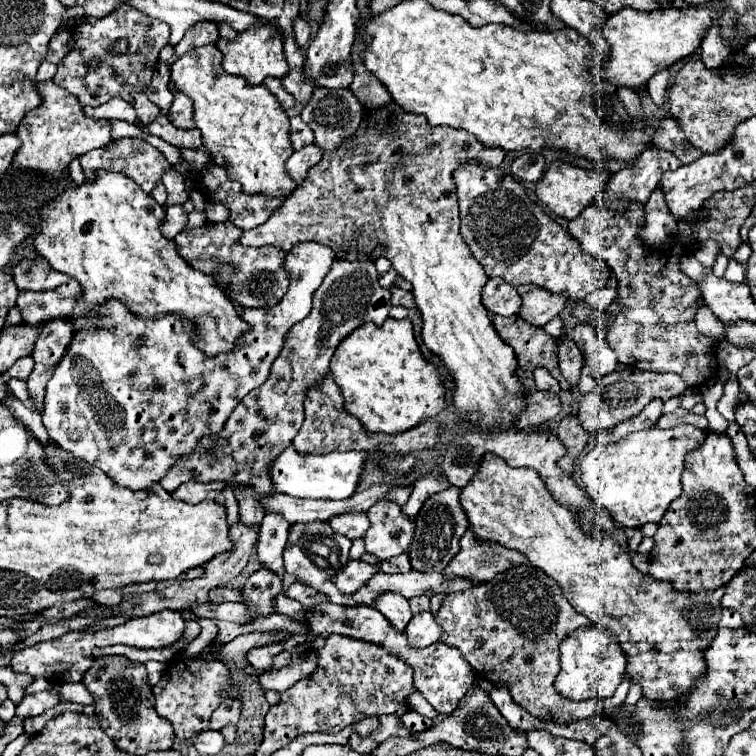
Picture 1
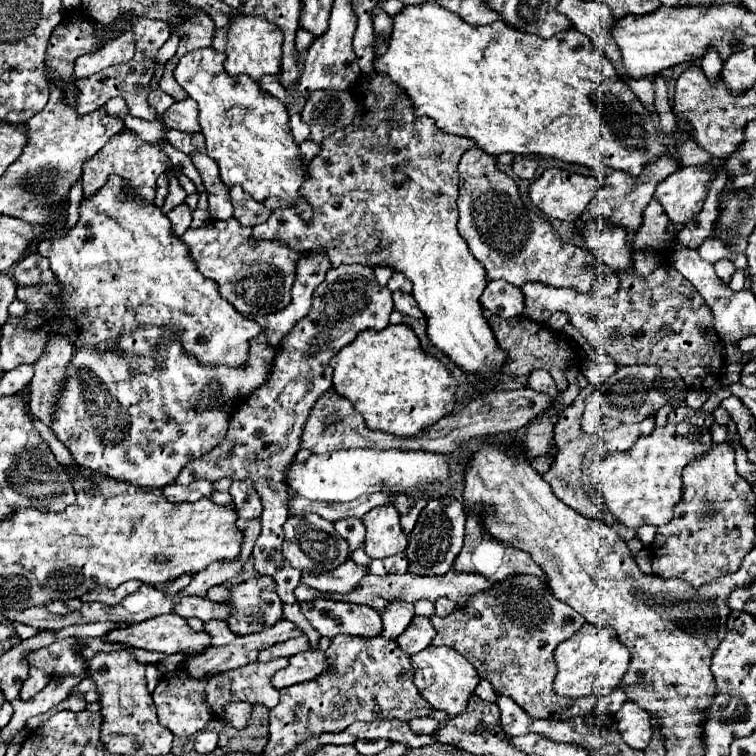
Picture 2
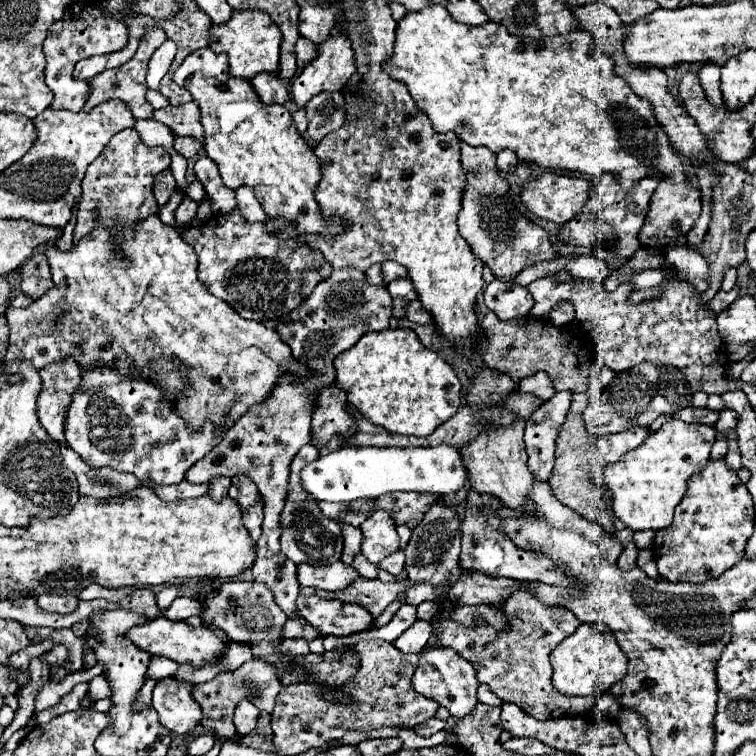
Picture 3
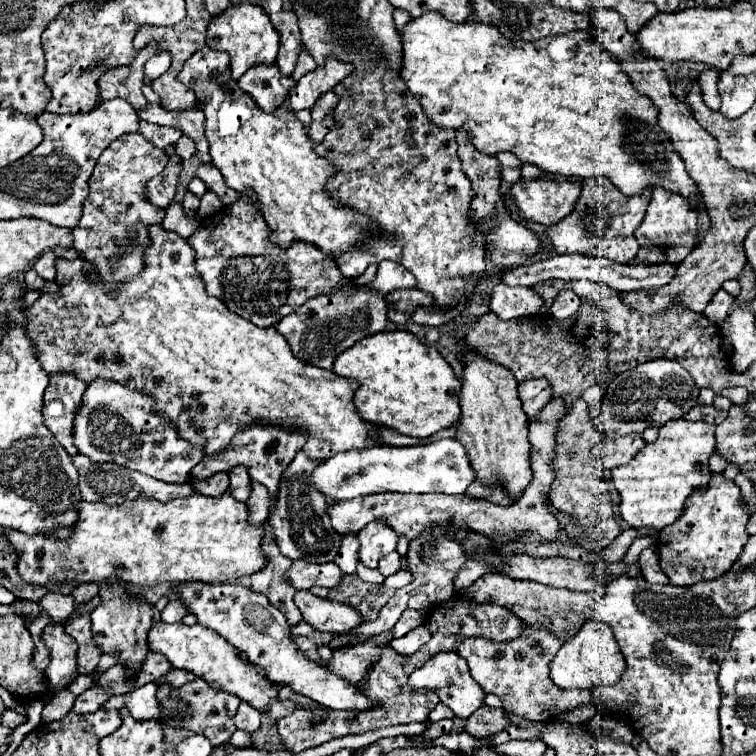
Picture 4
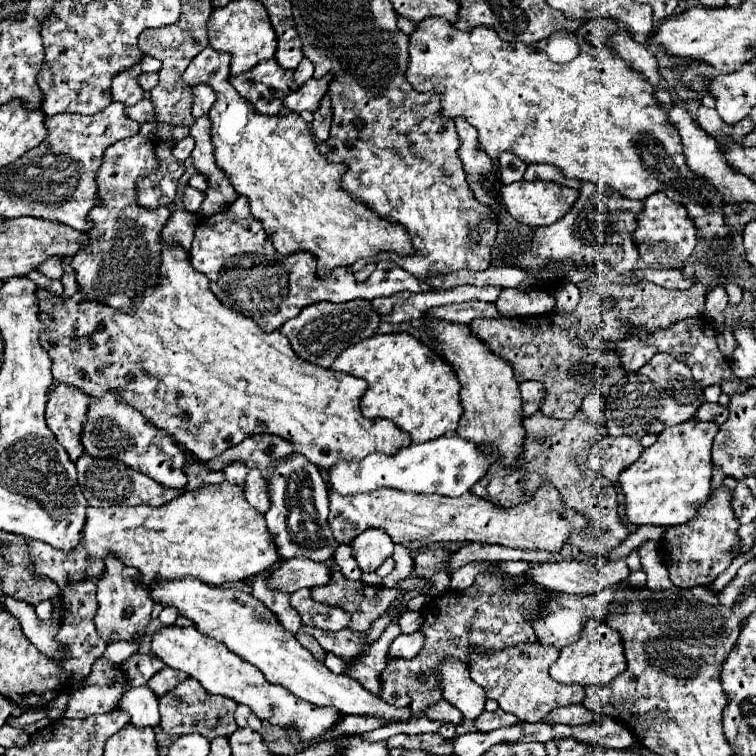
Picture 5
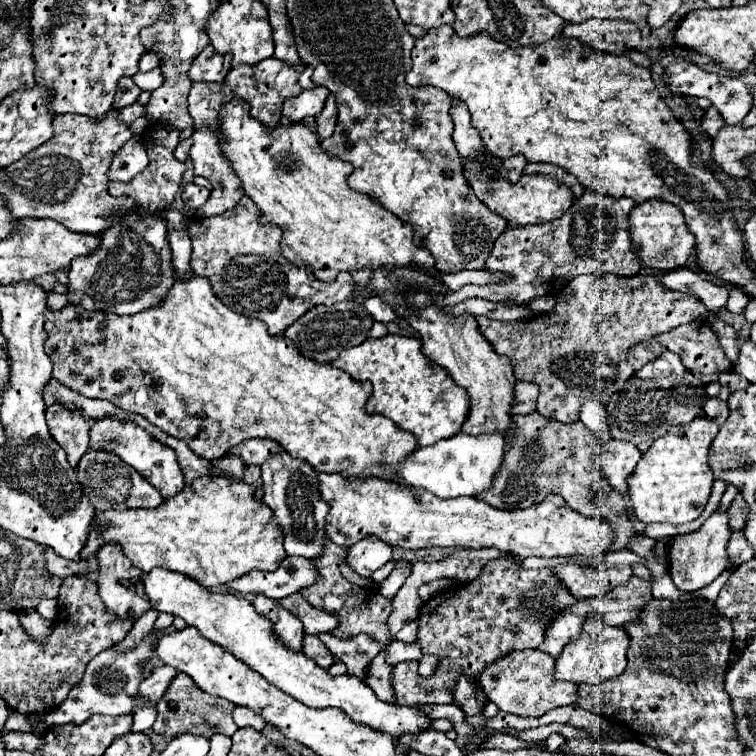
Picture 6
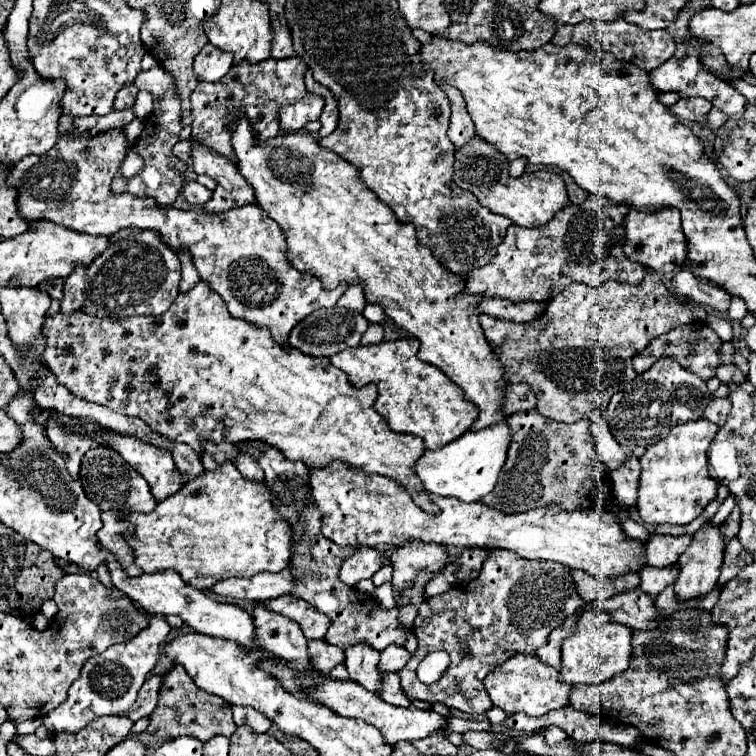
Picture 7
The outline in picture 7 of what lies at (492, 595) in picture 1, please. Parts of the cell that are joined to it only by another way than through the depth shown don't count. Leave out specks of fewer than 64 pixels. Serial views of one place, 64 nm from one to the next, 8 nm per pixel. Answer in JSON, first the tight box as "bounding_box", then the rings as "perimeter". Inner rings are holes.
{"bounding_box":[484,654,570,716],"perimeter":[[[516,654],[508,658],[504,664],[496,666],[486,678],[484,678],[486,692],[494,706],[502,708],[508,714],[524,712],[528,716],[542,716],[550,710],[562,708],[570,704],[570,684],[562,684],[558,680],[556,668],[542,662],[536,654]]]}

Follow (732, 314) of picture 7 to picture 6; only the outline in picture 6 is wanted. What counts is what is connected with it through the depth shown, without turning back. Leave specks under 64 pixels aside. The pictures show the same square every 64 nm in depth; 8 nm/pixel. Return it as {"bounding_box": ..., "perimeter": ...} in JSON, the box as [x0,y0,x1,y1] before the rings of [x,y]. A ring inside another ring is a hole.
{"bounding_box":[726,288,748,314],"perimeter":[[[732,288],[732,290],[730,290],[730,298],[728,298],[726,308],[728,308],[730,312],[738,314],[738,312],[742,312],[742,310],[744,310],[744,306],[746,306],[746,304],[748,304],[748,296],[746,296],[740,288]]]}

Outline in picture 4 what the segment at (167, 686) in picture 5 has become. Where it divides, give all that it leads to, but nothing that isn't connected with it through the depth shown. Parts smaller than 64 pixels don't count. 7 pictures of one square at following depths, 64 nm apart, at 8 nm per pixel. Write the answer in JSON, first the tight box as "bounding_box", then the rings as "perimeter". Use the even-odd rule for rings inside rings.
{"bounding_box":[158,668,198,688],"perimeter":[[[172,668],[164,678],[160,678],[158,682],[170,682],[172,686],[176,686],[176,688],[180,688],[180,686],[184,686],[184,684],[188,684],[188,682],[194,682],[198,676],[196,674],[192,674],[192,672],[188,672],[188,670],[178,670],[178,668]]]}

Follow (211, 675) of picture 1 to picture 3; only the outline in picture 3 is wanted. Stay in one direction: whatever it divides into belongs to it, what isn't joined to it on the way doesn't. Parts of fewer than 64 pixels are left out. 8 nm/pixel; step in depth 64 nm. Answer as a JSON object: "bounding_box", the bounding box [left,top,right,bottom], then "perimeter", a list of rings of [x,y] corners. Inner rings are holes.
{"bounding_box":[152,676,202,734],"perimeter":[[[174,676],[158,680],[152,706],[158,710],[160,724],[174,734],[190,734],[200,726],[202,708],[192,696],[192,684]]]}

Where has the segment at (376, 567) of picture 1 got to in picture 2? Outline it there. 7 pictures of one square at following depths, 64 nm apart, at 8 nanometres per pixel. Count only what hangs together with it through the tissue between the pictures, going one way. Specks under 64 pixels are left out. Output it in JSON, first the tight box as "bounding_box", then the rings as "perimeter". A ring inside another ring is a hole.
{"bounding_box":[302,560,368,594],"perimeter":[[[346,560],[332,572],[322,572],[320,576],[302,576],[302,582],[310,588],[316,588],[320,592],[340,592],[348,594],[356,588],[356,584],[368,574],[368,568]]]}

